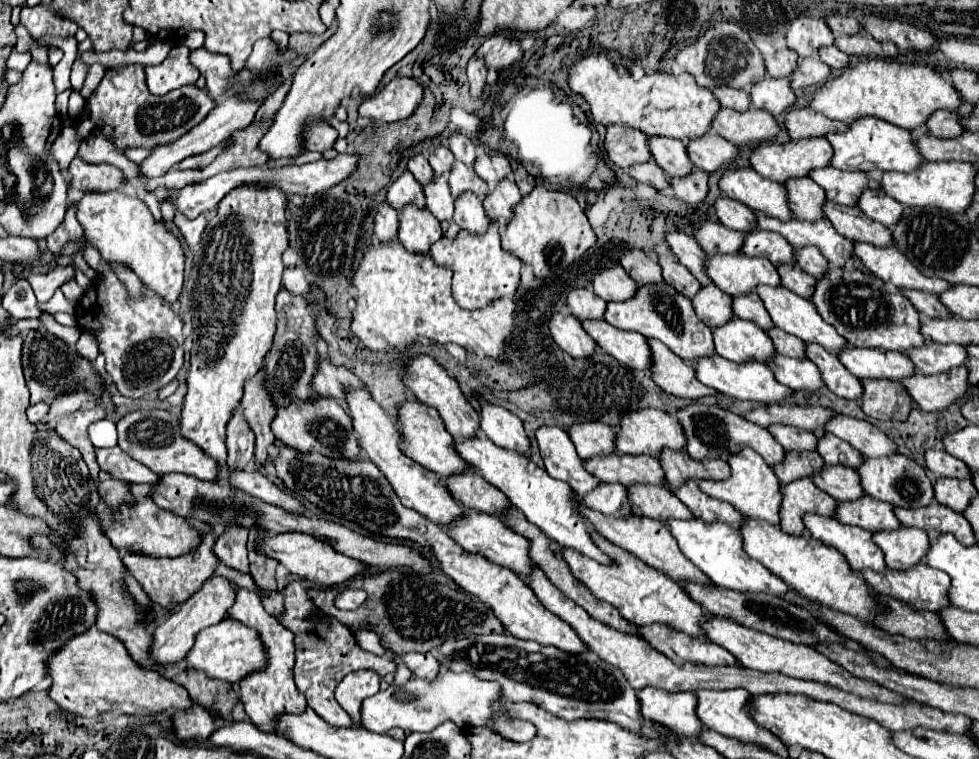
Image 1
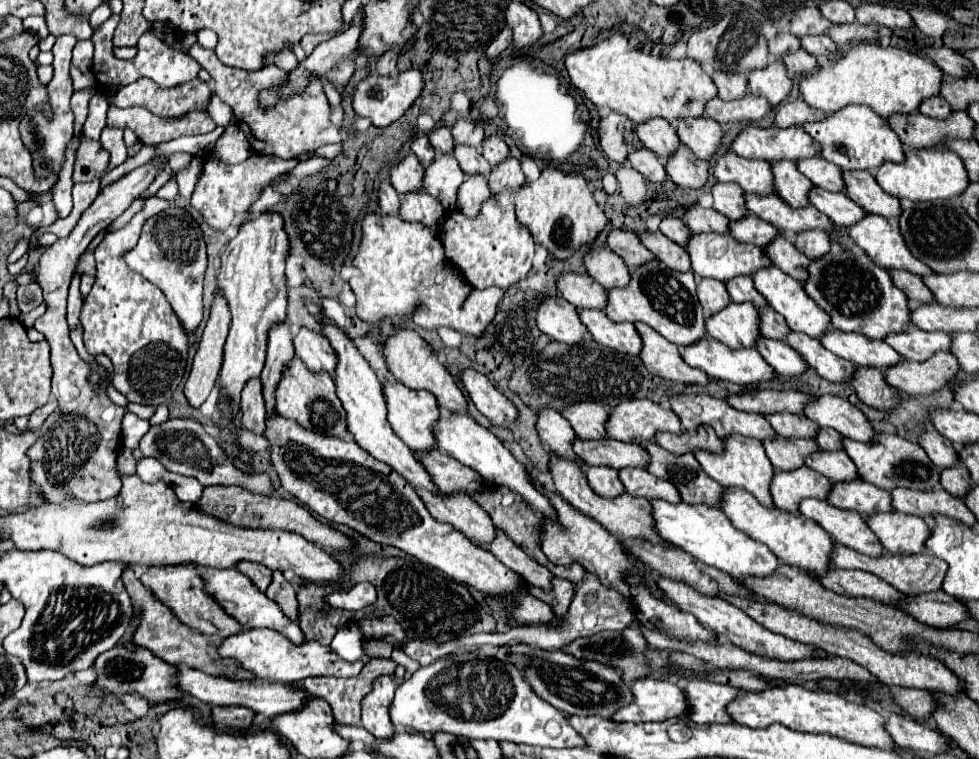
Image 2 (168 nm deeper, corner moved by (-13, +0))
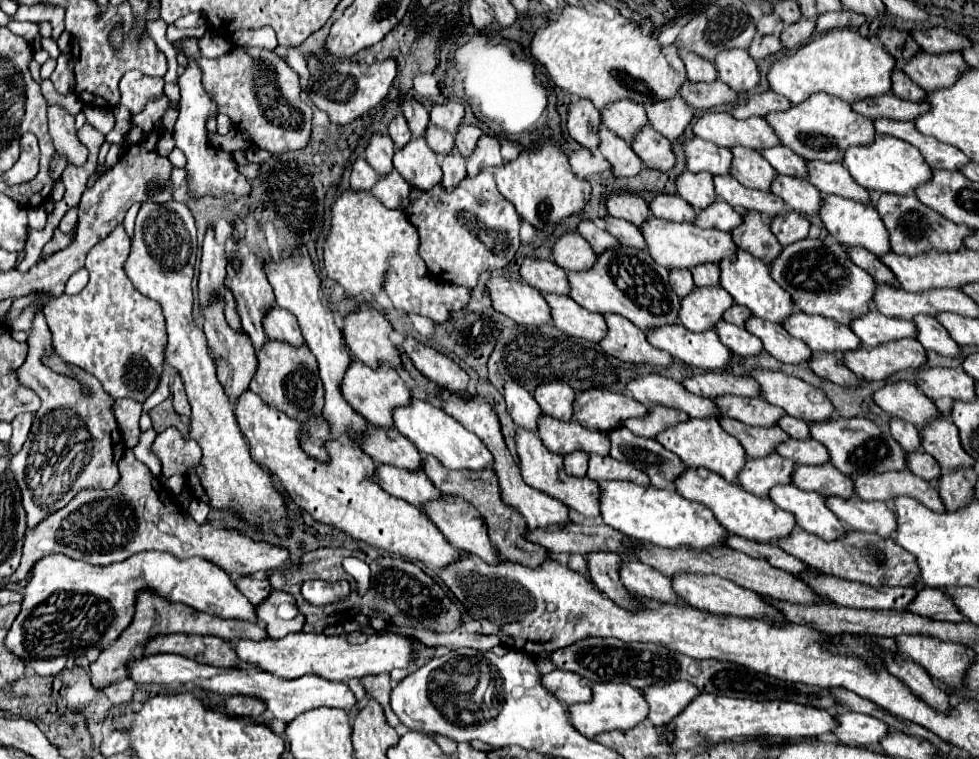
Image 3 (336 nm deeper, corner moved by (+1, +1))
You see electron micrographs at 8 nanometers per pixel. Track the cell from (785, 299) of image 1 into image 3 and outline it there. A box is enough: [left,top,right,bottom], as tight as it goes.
[719,249,793,323]

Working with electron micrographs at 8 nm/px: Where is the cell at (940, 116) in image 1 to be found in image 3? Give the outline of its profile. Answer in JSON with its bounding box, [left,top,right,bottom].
[891,67,925,103]

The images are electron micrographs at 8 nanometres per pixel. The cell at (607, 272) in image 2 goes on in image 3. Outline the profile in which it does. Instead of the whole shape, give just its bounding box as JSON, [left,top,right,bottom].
[551,233,595,271]

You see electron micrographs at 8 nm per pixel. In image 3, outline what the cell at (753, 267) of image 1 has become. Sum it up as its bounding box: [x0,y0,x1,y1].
[641,217,737,269]

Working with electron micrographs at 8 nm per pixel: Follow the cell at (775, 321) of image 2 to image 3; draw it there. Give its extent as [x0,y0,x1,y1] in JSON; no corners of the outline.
[723,305,751,327]

